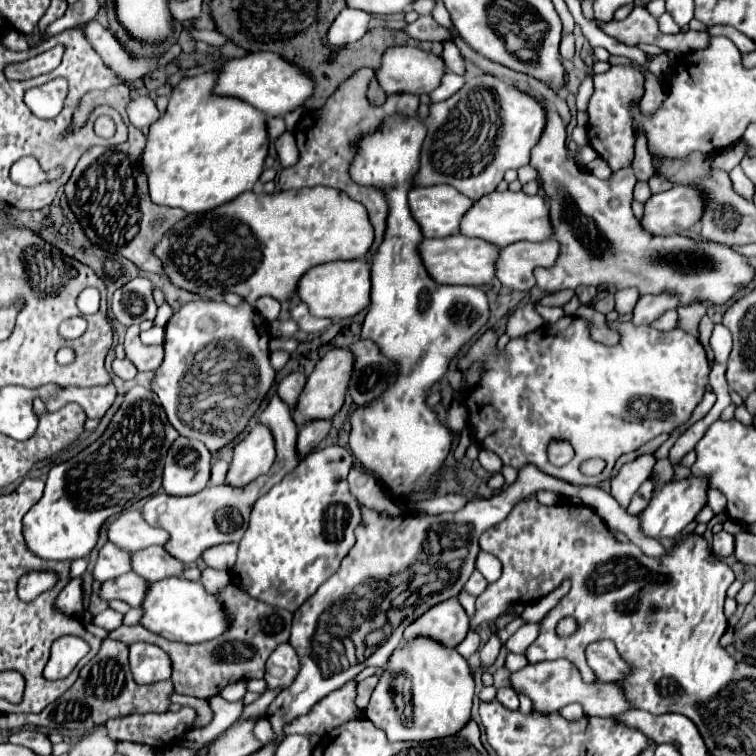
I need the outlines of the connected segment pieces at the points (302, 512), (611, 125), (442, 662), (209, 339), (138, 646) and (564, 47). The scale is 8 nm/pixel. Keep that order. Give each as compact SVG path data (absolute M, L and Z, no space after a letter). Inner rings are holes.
M340 445L316 449L314 453L304 457L300 465L290 475L286 475L284 481L274 485L264 497L254 503L250 525L238 547L236 565L230 571L234 585L238 585L242 591L248 591L248 595L258 601L294 613L306 599L316 593L316 589L326 579L330 579L338 571L342 559L354 545L354 527L360 523L358 501L348 491L346 483L346 475L352 463L352 453L348 453Z
M612 67L602 75L594 75L594 95L588 105L588 137L590 145L598 151L598 155L618 171L628 167L634 159L634 131L630 127L630 111L628 103L632 99L640 99L644 93L644 77L632 67Z
M414 639L398 647L380 677L370 705L368 719L380 727L390 741L432 741L444 739L448 735L456 735L470 721L474 697L474 677L468 669L464 657L458 655L456 649L448 649L432 639ZM408 677L412 685L412 719L406 721L402 713L398 713L394 705L394 679Z
M204 299L188 303L176 311L166 325L164 361L152 379L152 391L160 397L172 427L188 439L202 441L210 453L232 443L248 427L248 421L260 409L260 403L266 399L266 393L276 381L278 371L270 365L268 343L270 327L248 301L232 307L222 301Z
M138 641L130 645L130 669L136 683L150 685L170 679L172 661L158 645Z
M566 33L560 43L560 54L564 59L572 59L574 56L574 33Z

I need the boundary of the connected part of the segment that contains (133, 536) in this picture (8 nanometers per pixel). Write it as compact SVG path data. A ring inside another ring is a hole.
M126 509L118 519L110 523L108 539L120 549L134 553L152 545L166 545L170 537L168 531L148 525L142 517L142 511Z

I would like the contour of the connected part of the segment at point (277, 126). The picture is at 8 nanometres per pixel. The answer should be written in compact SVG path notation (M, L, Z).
M268 119L268 135L272 141L276 141L282 133L286 131L286 125L284 125L284 119Z

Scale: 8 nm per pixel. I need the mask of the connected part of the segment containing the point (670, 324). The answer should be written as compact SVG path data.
M666 311L660 319L656 319L656 323L652 323L654 329L660 331L672 331L678 327L678 313L676 311Z

